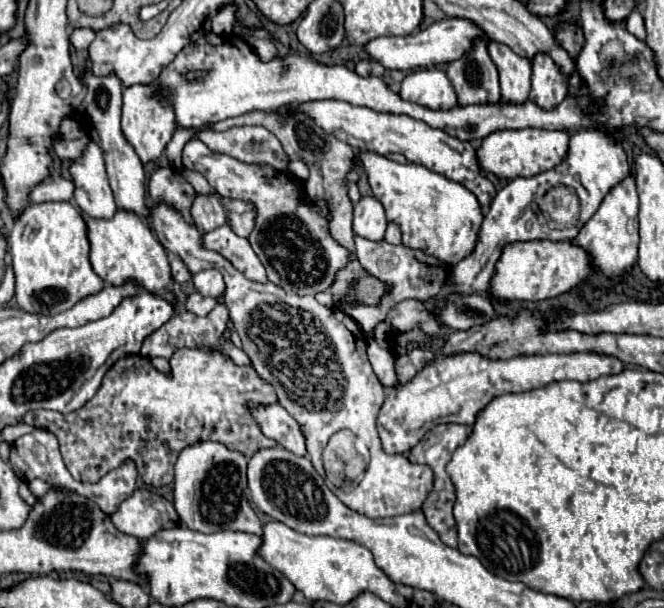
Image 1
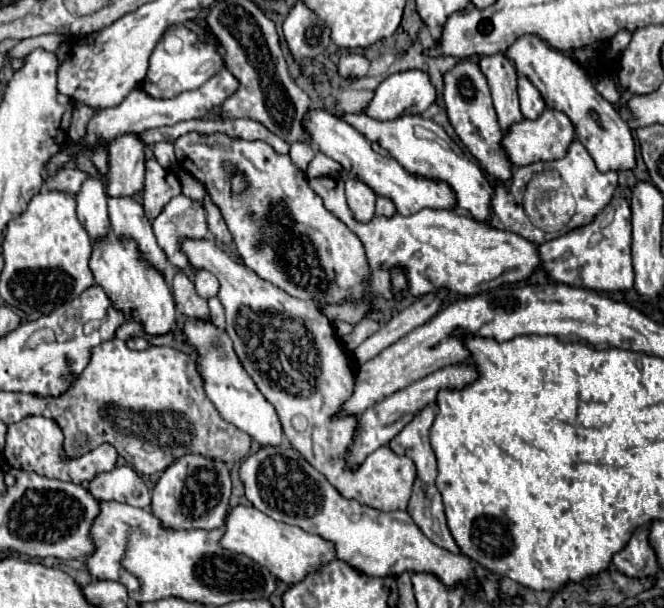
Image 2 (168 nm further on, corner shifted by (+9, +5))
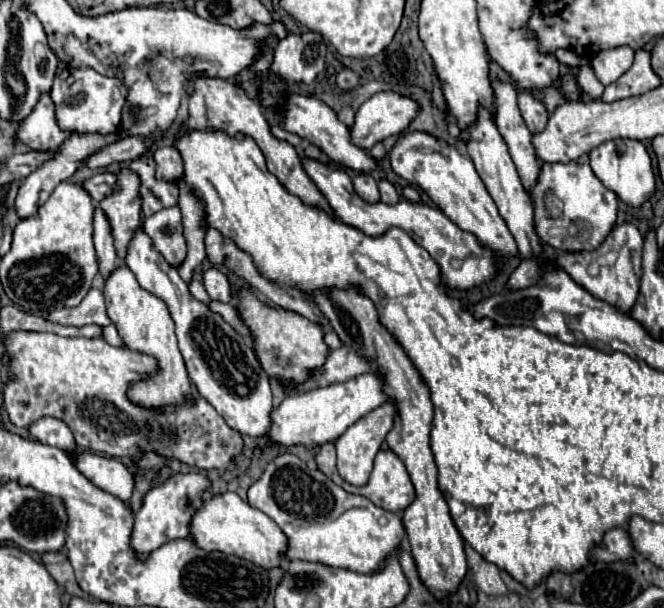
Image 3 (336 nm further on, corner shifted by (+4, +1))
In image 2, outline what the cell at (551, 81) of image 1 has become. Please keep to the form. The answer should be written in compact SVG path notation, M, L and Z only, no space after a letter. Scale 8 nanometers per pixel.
M519 76L519 102L521 102L521 114L529 120L535 120L545 110L545 100L541 98L539 90L529 82L529 78Z

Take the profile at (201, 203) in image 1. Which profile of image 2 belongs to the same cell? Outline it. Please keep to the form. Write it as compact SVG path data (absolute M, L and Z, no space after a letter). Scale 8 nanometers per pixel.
M179 194L165 206L153 222L153 232L167 260L179 270L185 270L189 262L177 244L183 238L211 238L203 204L187 198L185 194Z

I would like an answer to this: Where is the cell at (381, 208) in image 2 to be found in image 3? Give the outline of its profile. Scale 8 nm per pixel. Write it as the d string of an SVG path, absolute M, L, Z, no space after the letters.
M378 180L378 188L380 188L380 200L386 202L386 204L396 204L400 198L398 198L398 192L396 188L388 182L388 180Z

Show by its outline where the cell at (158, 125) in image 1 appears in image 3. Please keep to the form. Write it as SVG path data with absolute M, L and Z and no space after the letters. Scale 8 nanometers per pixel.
M122 168L118 174L118 192L104 198L98 206L108 218L116 256L120 262L126 258L126 246L134 238L134 230L140 226L140 194L138 194L138 176L128 168Z

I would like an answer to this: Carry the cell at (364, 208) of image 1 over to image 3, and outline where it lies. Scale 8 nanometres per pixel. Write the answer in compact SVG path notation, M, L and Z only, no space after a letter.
M356 174L354 178L352 178L352 184L354 184L354 190L356 190L356 194L362 198L362 200L366 200L366 202L370 202L370 204L374 204L374 202L378 202L380 200L380 192L378 192L378 184L376 184L376 180L370 176L370 174Z

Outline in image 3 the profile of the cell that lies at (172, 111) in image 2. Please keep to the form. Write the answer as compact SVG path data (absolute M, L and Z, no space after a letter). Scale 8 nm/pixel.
M116 132L116 134L106 134L106 136L100 136L100 134L84 134L84 136L78 136L78 134L72 134L70 138L66 138L66 142L60 146L56 158L48 160L44 166L40 166L38 170L34 170L30 176L26 176L18 188L18 196L16 196L16 202L14 202L14 210L16 210L16 216L22 220L22 218L30 218L38 212L38 206L42 206L42 202L46 202L46 198L52 194L52 190L68 180L80 166L82 166L82 158L90 156L92 152L100 150L102 146L118 140L118 138L124 138L126 134L122 132Z

